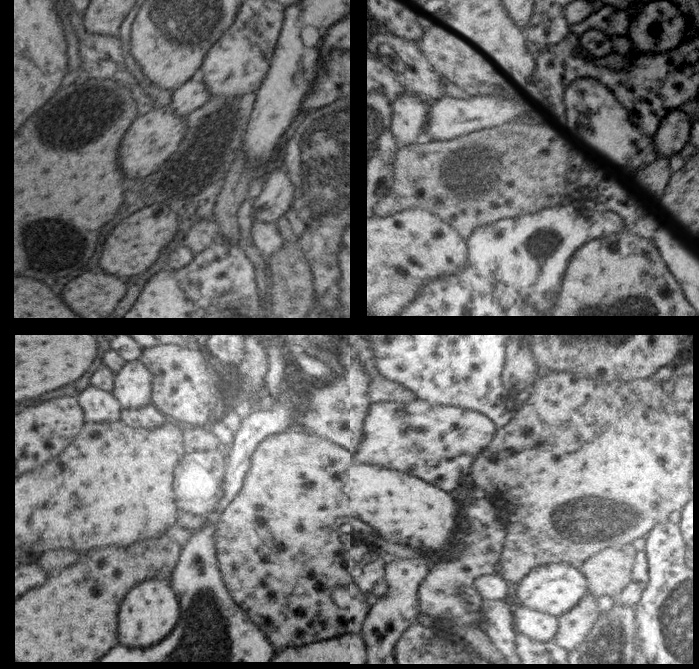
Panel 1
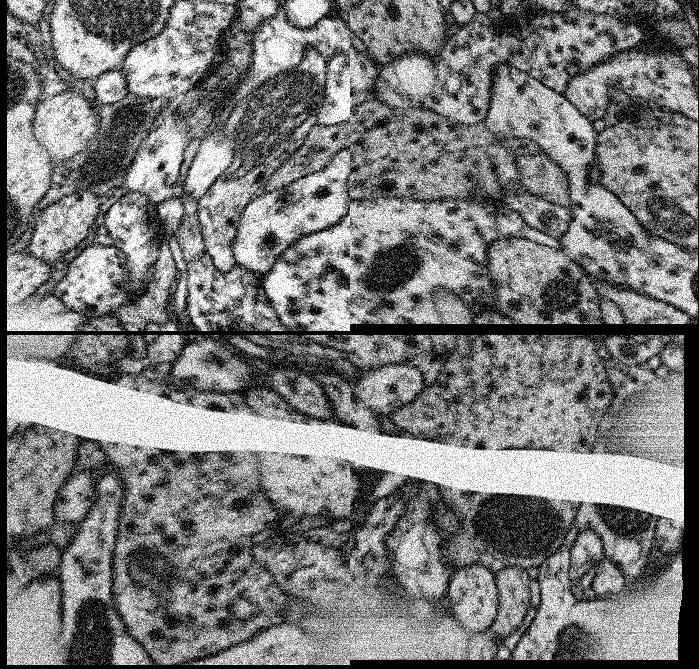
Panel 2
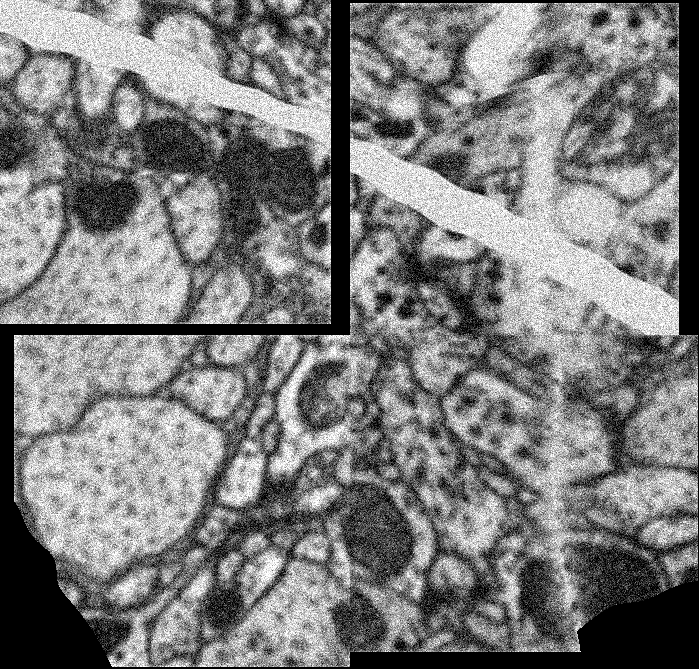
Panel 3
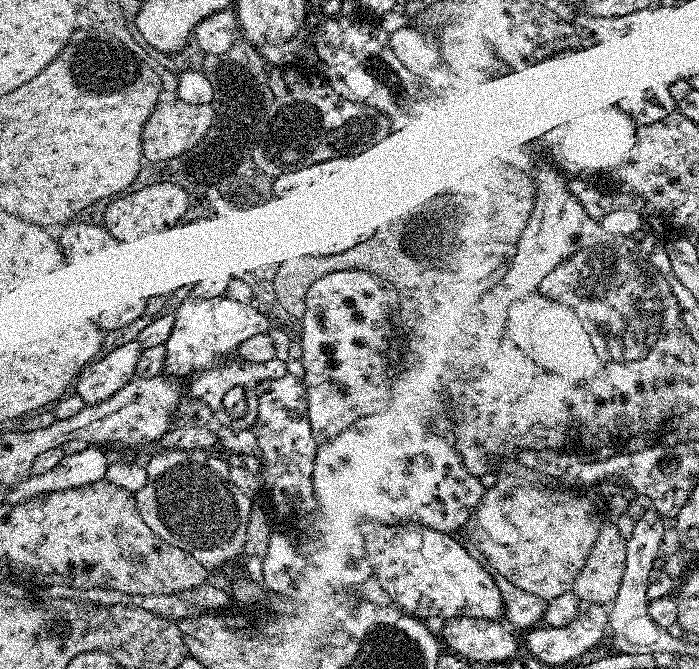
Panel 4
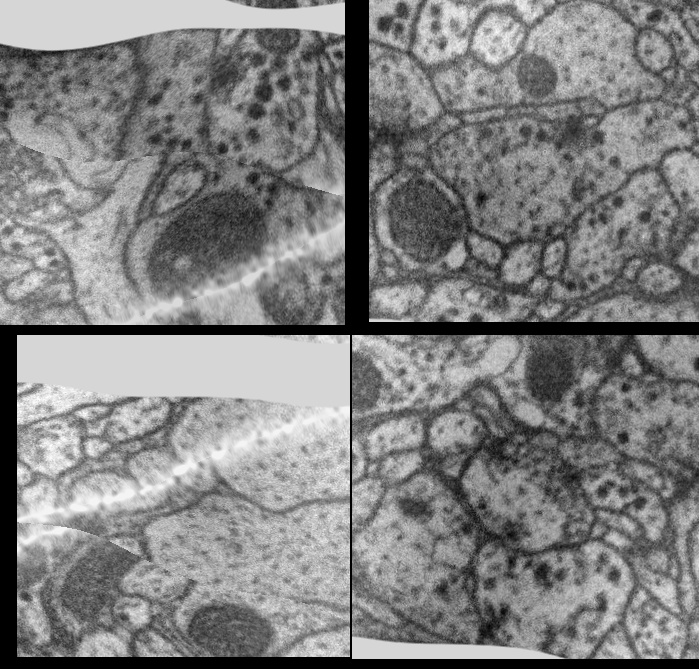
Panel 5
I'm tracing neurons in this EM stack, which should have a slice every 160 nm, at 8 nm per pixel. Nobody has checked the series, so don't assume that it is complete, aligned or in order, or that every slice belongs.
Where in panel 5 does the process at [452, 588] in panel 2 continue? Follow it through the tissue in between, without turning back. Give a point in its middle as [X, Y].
[448, 432]

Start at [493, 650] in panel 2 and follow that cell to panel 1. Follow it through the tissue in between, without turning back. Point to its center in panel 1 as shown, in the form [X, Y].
[575, 627]

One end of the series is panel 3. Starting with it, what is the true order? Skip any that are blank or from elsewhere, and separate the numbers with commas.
3, 4, 5, 1, 2

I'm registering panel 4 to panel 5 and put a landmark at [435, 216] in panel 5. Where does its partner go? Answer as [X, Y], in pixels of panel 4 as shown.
[182, 508]

